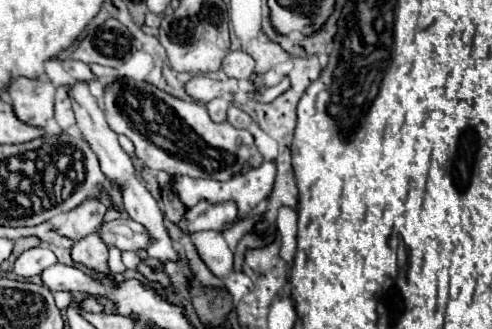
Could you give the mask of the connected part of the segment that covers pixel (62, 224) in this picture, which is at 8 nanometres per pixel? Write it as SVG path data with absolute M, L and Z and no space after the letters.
M89 196L77 208L54 217L52 223L63 236L69 236L73 240L81 240L87 234L97 230L97 226L103 220L105 210L107 210L105 204L97 196Z

